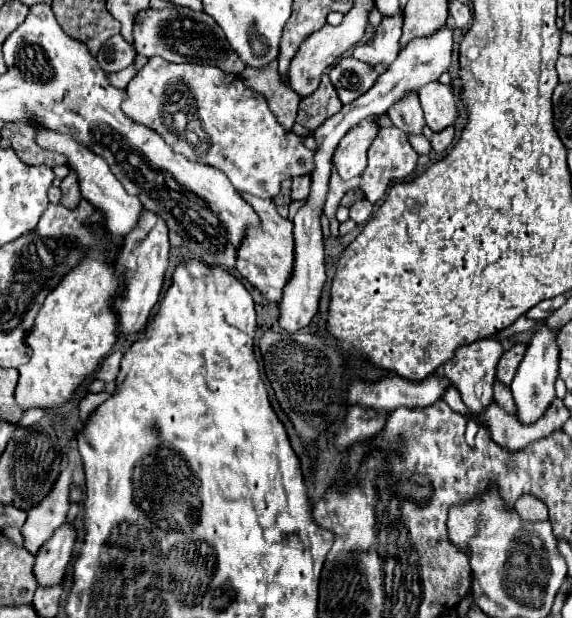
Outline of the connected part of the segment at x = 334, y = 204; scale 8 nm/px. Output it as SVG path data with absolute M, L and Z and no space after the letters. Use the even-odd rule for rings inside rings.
M333 169L333 175L331 175L331 181L329 181L329 193L327 193L327 203L325 203L325 215L331 223L331 235L335 237L337 235L337 229L339 229L339 221L335 219L335 211L339 207L339 201L341 197L349 191L349 189L357 188L360 184L361 178L353 178L348 181L341 181L341 177L335 173Z

